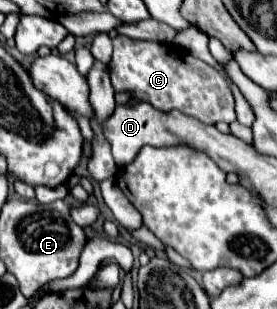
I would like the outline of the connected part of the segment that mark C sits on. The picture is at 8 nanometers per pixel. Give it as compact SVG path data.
M117 35L113 39L109 75L115 91L127 91L131 95L129 105L147 101L163 113L181 111L183 115L197 117L205 125L235 121L235 101L225 77L215 67L207 65L187 51L183 53L183 49L175 47L173 43L137 41Z

